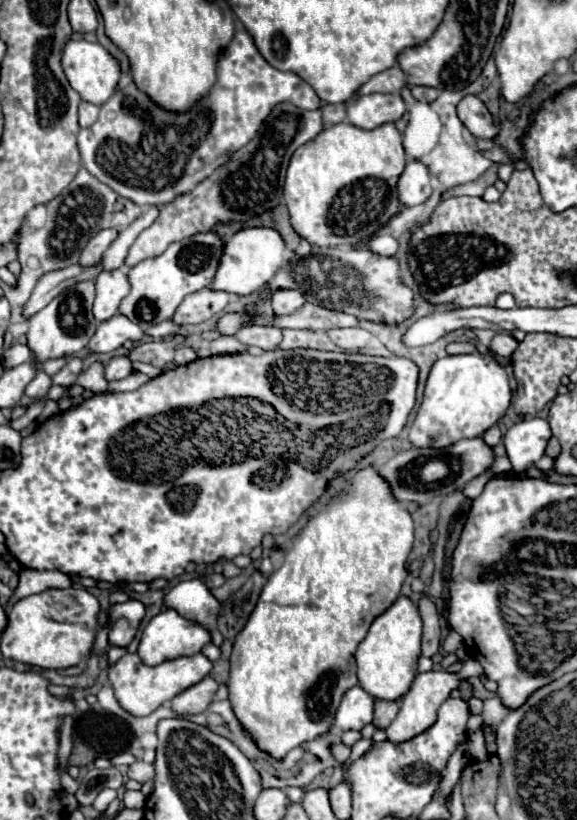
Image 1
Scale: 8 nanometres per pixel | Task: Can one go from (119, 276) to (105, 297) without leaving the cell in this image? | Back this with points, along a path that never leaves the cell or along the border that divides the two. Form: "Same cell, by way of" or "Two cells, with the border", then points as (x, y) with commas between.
Same cell, by way of (106, 292)

